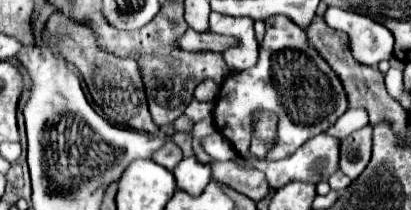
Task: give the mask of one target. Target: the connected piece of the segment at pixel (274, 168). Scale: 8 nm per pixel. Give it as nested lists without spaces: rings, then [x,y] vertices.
[[[324,132],[324,134],[318,134],[312,140],[308,140],[304,146],[300,146],[300,150],[296,150],[296,154],[288,156],[286,160],[278,160],[278,162],[246,160],[246,162],[252,164],[256,170],[262,170],[266,174],[266,178],[268,178],[268,184],[276,190],[276,188],[282,188],[288,182],[318,184],[324,178],[328,180],[338,170],[338,160],[340,160],[340,140]]]

